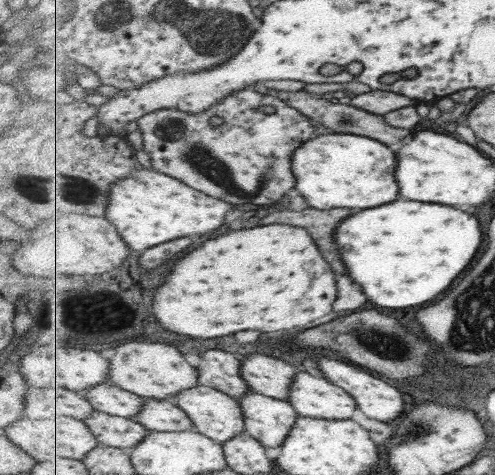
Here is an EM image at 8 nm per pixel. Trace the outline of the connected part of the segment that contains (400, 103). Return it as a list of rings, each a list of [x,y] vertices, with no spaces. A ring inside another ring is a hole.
[[[372,90],[369,93],[357,95],[350,100],[351,105],[378,115],[389,114],[405,108],[405,106],[417,106],[418,103],[422,102],[403,94],[385,90]]]

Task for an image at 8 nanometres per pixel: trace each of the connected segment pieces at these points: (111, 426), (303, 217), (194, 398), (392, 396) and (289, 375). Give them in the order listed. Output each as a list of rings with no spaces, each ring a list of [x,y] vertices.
[[[95,411],[85,419],[88,428],[99,441],[100,446],[133,450],[148,436],[148,429],[135,418],[113,416],[106,412]]]
[[[289,208],[281,211],[275,211],[261,220],[261,224],[291,224],[291,226],[301,226],[307,228],[309,234],[313,236],[315,242],[319,242],[319,250],[329,260],[331,268],[337,274],[345,274],[347,268],[343,266],[337,246],[333,240],[333,232],[339,226],[341,220],[345,220],[351,214],[347,208],[333,208],[333,210],[321,210],[318,208],[302,209],[301,212],[293,211]]]
[[[199,384],[197,387],[181,391],[181,394],[177,395],[177,398],[173,398],[172,401],[189,414],[189,418],[196,425],[194,430],[219,444],[224,445],[235,436],[246,432],[245,410],[241,408],[240,400],[221,392],[221,390]]]
[[[317,354],[317,356],[319,356],[317,358],[317,362],[319,362],[318,374],[347,390],[355,398],[358,408],[368,418],[393,425],[395,420],[401,418],[403,412],[406,412],[403,394],[399,398],[399,390],[393,388],[391,384],[387,384],[387,381],[380,379],[376,374],[347,360],[333,360],[333,358],[323,356],[323,354]]]
[[[249,354],[245,360],[241,359],[241,376],[249,382],[253,391],[287,401],[297,370],[275,356]]]

